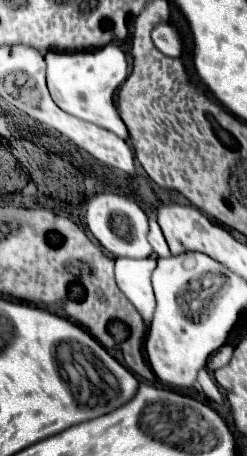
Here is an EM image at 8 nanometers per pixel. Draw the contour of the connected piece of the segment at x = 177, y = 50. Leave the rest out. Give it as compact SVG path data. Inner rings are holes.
M170 20L157 24L157 28L153 28L153 32L151 32L151 38L153 38L153 44L157 46L157 50L161 50L165 56L179 58L183 54L181 34ZM155 34L157 34L157 38L155 38Z

